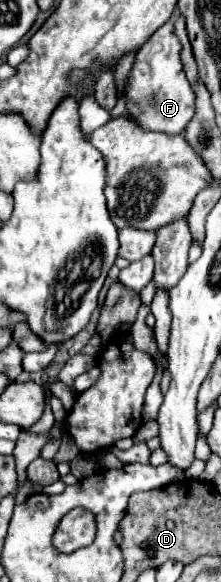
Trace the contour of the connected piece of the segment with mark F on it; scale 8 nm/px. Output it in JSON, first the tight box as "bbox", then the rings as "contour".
{"bbox":[126,20,194,134],"contour":[[[172,20],[158,28],[150,36],[150,40],[138,50],[134,68],[126,82],[126,98],[130,116],[134,116],[140,126],[156,132],[178,134],[194,116],[194,92],[182,70],[180,44],[174,36]]]}

